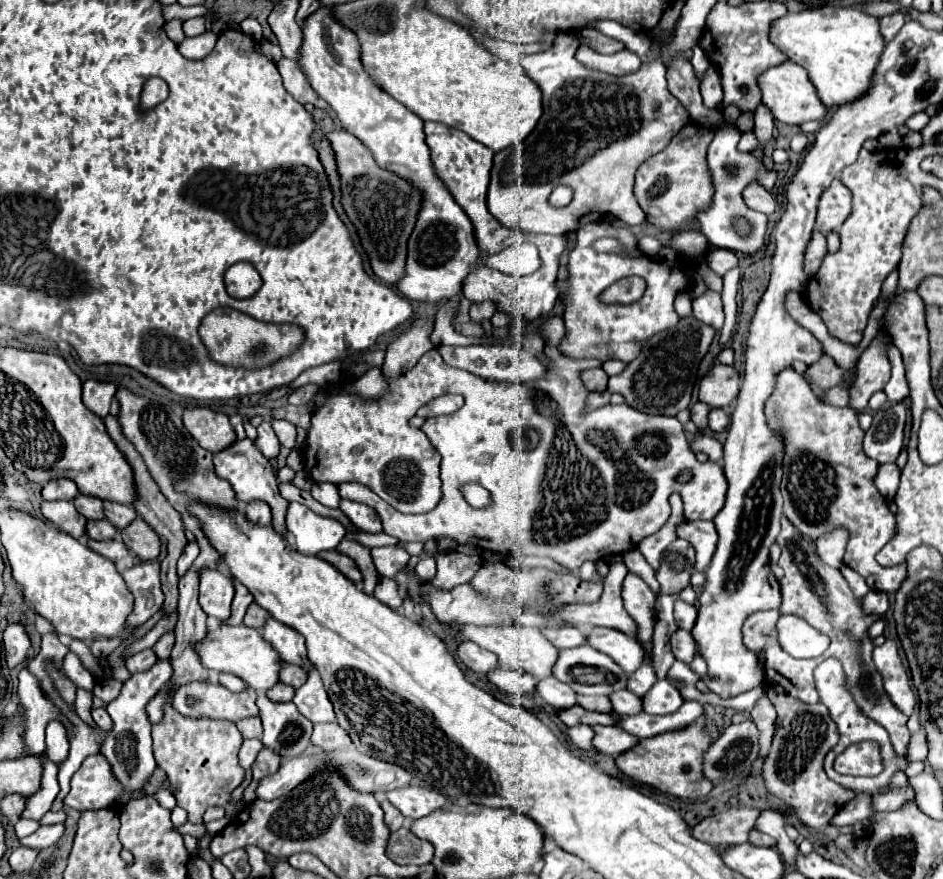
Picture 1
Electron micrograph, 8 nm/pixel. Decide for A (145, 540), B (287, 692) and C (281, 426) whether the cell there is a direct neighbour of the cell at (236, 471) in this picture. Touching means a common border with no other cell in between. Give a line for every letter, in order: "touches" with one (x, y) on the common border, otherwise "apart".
A: apart
B: apart
C: apart

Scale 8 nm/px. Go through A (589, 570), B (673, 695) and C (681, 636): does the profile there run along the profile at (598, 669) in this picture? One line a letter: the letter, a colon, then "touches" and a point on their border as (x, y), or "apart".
A: apart
B: apart
C: apart

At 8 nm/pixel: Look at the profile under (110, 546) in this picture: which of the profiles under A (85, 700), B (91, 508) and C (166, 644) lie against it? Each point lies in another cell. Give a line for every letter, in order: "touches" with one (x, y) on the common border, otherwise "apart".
A: apart
B: apart
C: apart

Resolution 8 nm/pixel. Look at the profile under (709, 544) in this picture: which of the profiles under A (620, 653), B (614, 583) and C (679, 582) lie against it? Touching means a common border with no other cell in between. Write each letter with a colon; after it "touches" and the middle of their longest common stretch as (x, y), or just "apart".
A: apart
B: apart
C: touches (693, 549)

